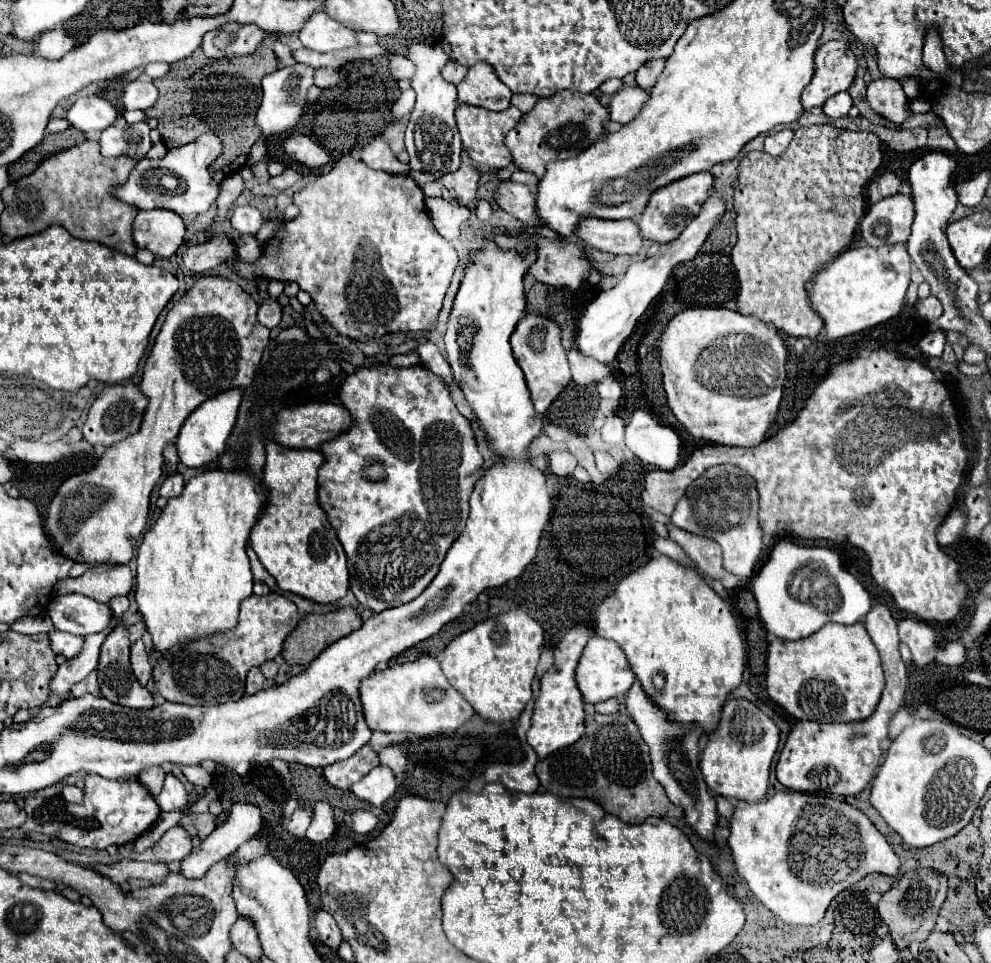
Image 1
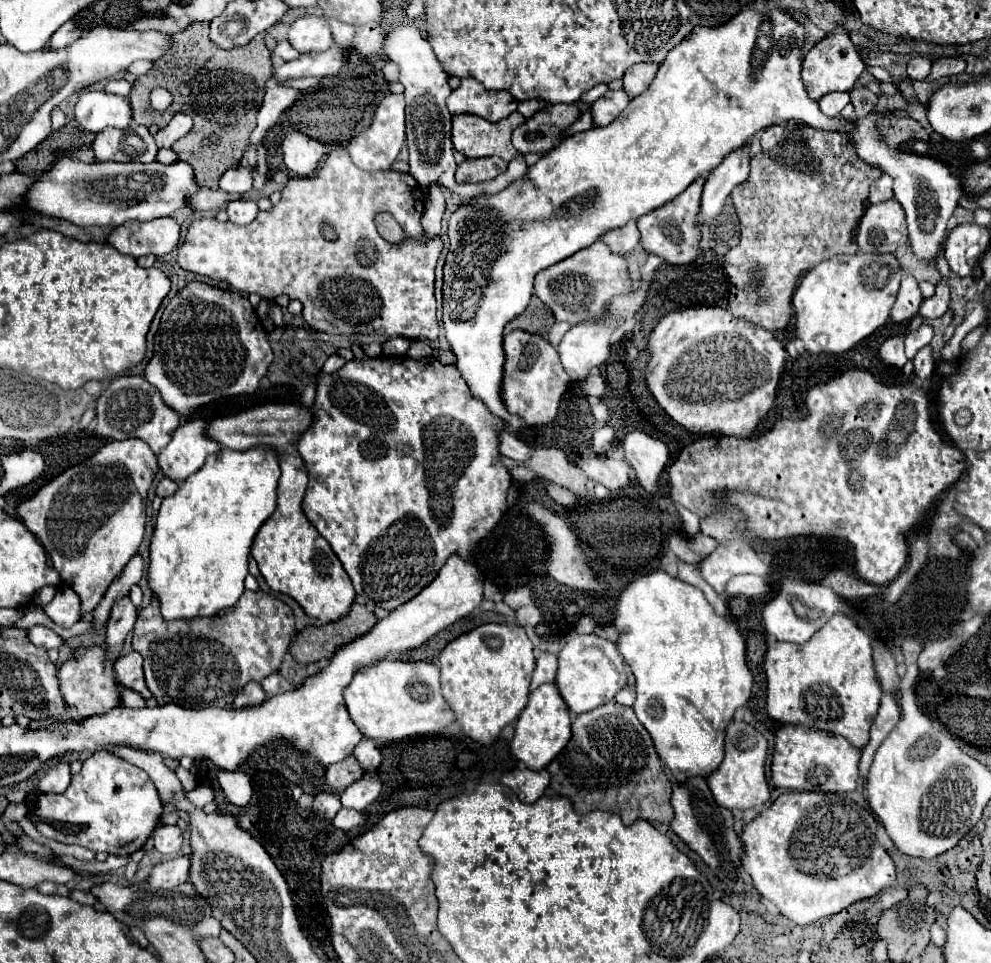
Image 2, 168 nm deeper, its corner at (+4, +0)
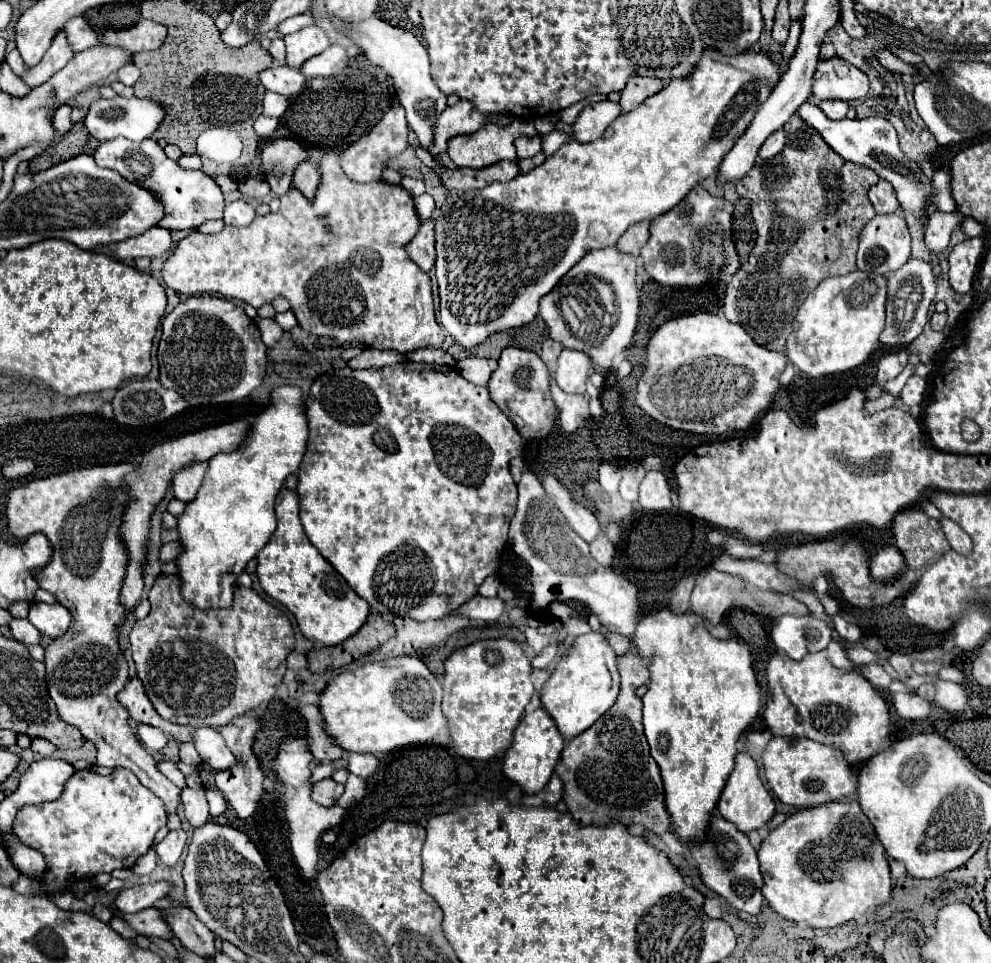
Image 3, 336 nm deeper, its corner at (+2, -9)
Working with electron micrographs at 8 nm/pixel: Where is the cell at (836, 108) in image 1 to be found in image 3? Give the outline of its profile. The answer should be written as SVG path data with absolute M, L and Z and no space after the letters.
M821 100L819 108L831 118L831 120L841 120L847 116L847 108L849 104L843 100Z

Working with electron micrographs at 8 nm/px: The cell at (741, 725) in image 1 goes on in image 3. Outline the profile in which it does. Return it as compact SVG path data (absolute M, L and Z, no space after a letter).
M747 752L737 754L735 770L731 772L731 776L727 780L727 786L721 792L717 810L725 820L733 822L743 834L749 834L751 830L759 830L761 826L765 826L773 818L775 802L773 802L771 794L765 790L761 778L759 778L759 768L757 768L755 760Z

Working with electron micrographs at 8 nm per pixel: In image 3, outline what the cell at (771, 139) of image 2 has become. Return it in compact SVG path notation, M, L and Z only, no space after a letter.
M775 130L759 148L759 158L773 158L775 154L779 154L785 146L785 132L783 130Z

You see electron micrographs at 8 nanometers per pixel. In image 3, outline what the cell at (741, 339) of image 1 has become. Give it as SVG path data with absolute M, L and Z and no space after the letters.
M707 312L687 314L663 322L651 336L647 344L647 366L635 388L635 402L653 420L675 430L697 434L725 434L731 430L747 430L773 400L783 368L785 356L781 352L771 352L755 344L739 324L731 324L727 318Z

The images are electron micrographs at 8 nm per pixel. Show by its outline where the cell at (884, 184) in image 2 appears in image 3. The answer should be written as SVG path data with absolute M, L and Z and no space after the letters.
M879 180L875 186L869 188L869 200L877 214L899 212L899 200L895 196L893 186L887 180Z

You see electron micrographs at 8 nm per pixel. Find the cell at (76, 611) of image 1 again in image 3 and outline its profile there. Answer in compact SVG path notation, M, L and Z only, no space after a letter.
M33 602L29 610L29 622L45 636L57 638L63 636L71 624L71 614L59 604L39 604Z

